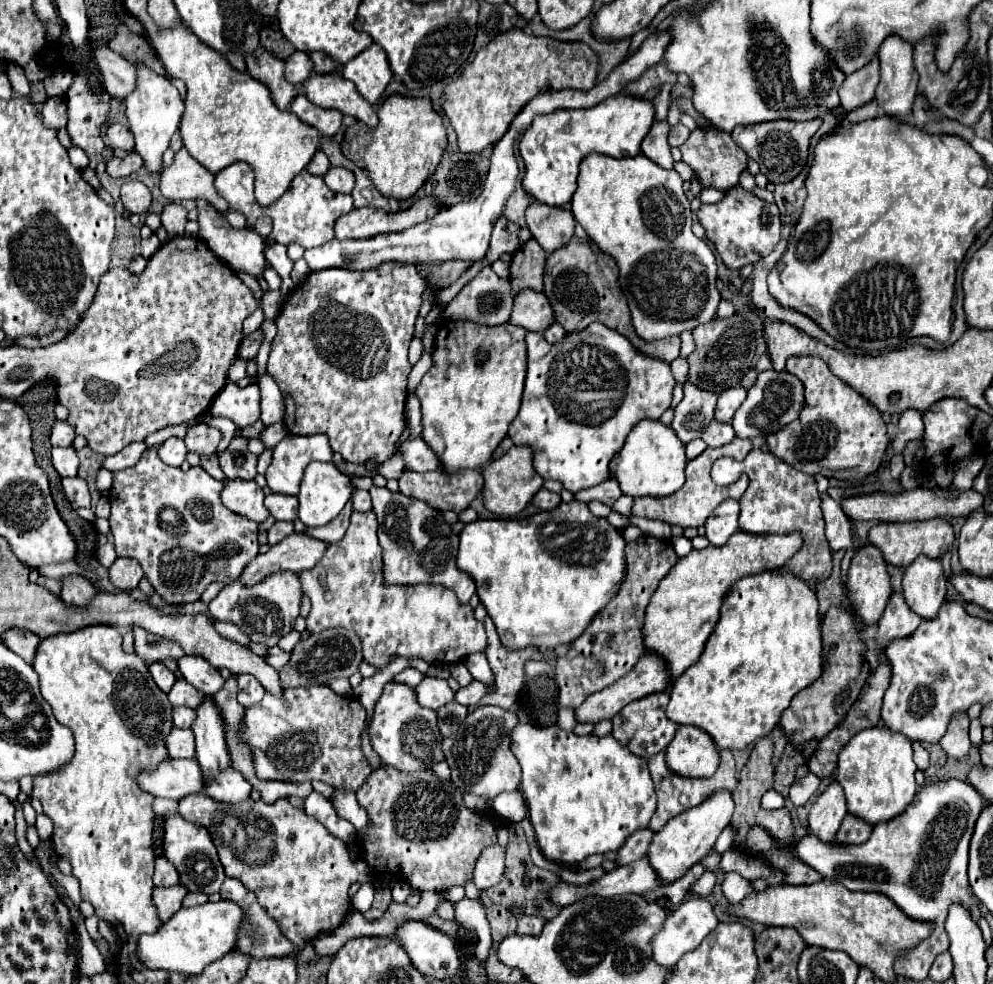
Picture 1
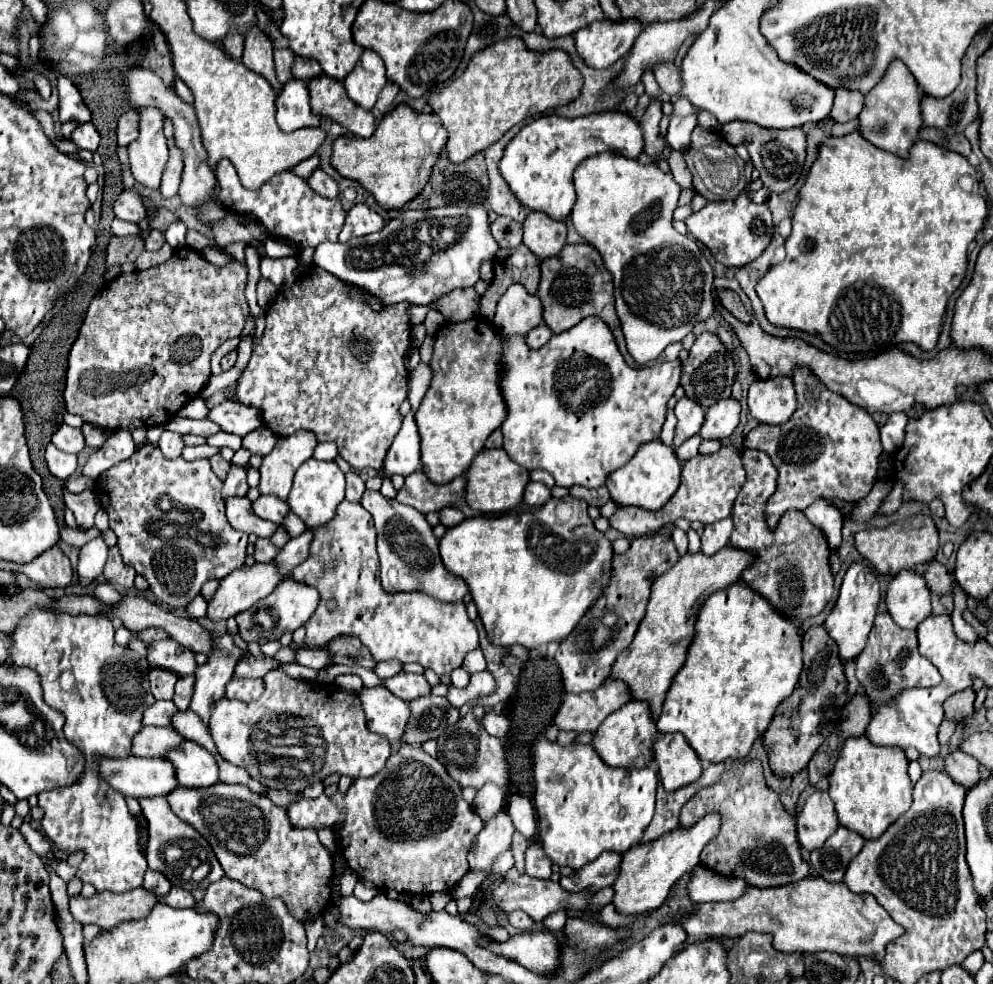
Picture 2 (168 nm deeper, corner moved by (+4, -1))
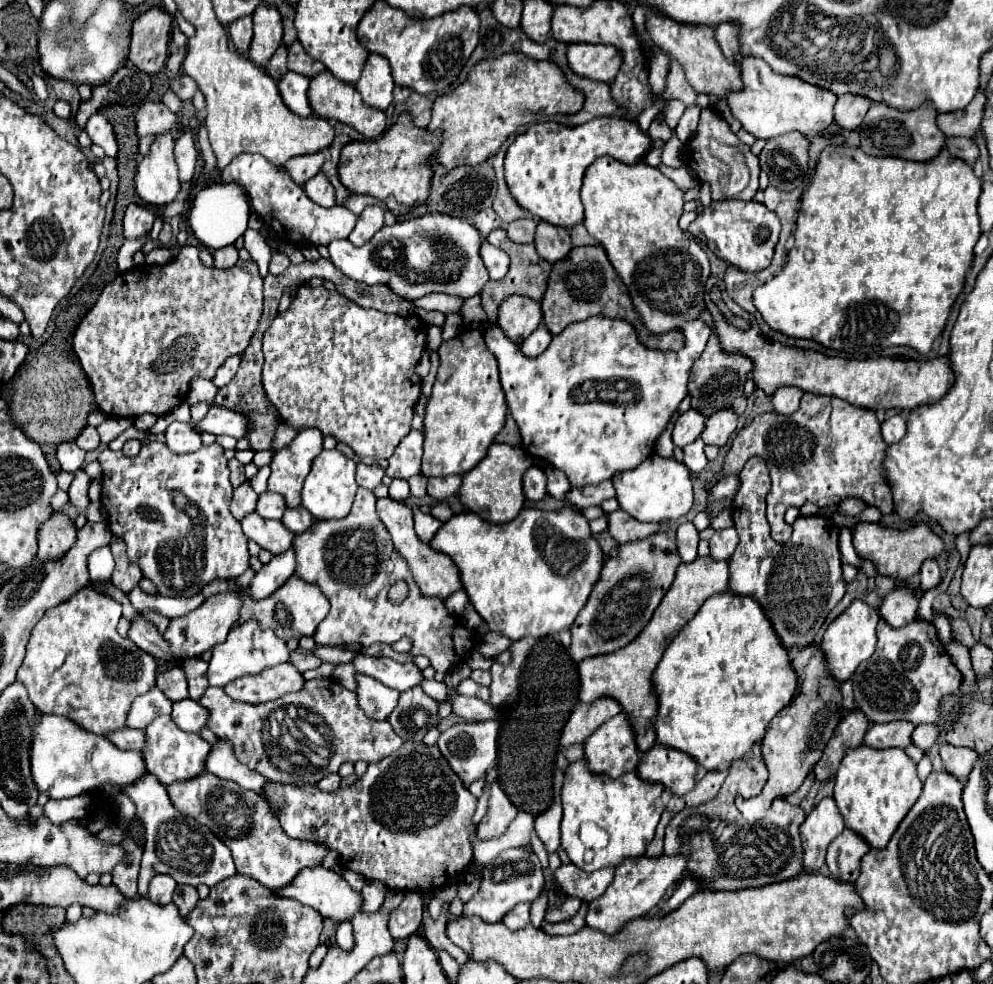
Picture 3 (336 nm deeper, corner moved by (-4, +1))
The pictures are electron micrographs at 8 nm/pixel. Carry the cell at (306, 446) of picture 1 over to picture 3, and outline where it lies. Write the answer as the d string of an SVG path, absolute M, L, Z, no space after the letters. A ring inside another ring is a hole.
M316 428L300 432L288 446L278 450L270 462L272 474L268 478L268 490L286 498L290 508L300 506L302 482L310 472L312 460L322 452L322 434Z

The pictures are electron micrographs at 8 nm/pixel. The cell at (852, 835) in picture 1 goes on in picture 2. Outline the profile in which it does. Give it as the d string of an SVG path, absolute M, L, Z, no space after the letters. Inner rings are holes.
M840 826L822 848L810 854L812 866L828 882L842 882L846 866L862 850L864 838L844 826Z

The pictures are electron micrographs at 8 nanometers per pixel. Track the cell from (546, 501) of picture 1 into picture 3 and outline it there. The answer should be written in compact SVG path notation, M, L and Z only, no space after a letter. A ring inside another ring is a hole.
M532 466L526 474L524 474L524 494L530 502L538 502L546 496L546 474Z

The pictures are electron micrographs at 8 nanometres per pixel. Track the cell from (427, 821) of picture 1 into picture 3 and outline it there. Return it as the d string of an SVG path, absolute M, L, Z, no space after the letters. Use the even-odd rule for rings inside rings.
M404 742L396 754L368 766L366 774L348 788L336 792L320 792L316 786L274 784L268 782L264 798L272 810L280 812L280 824L284 832L298 840L316 840L328 844L330 850L338 850L344 868L362 874L368 880L380 880L392 890L404 892L436 892L440 886L452 884L460 872L472 864L472 816L476 810L476 798L468 792L464 782L454 774L438 746L426 746L424 742Z

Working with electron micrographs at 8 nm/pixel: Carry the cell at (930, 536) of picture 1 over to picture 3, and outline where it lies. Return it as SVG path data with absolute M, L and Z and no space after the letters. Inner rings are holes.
M860 522L854 528L854 548L858 556L868 558L876 566L880 576L888 576L900 582L906 582L910 576L914 576L924 560L936 558L942 552L946 552L944 540L938 534L934 534L934 530L926 522L918 522L908 530L896 530L882 524Z

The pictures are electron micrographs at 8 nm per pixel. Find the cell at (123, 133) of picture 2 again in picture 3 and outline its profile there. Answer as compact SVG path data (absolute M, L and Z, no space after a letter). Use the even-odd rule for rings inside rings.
M146 102L136 112L136 134L154 136L156 132L168 132L178 120L162 102Z

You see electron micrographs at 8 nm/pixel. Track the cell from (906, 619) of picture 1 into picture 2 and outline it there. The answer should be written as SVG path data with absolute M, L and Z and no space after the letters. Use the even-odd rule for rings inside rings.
M878 612L864 652L856 660L856 678L860 682L858 694L864 694L872 706L884 706L892 702L902 690L916 686L936 686L942 676L928 658L920 656L916 630L904 630L894 624L888 612Z

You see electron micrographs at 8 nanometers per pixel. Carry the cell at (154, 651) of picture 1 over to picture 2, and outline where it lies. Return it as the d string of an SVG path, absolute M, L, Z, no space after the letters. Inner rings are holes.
M148 628L148 630L140 630L138 632L138 636L140 636L140 640L142 642L146 642L146 644L150 644L150 642L156 642L156 640L164 640L164 638L168 638L168 634L164 632L164 630L160 630L160 628Z

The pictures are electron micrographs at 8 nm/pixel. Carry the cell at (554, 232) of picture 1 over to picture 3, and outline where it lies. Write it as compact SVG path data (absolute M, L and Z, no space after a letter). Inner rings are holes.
M542 220L536 226L534 246L536 246L540 258L544 258L546 262L554 264L556 260L566 258L568 252L572 250L570 232L566 228L562 228L562 226L554 226L554 224Z

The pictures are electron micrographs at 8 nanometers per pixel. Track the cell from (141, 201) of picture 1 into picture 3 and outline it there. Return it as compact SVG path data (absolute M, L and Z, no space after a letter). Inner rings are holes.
M128 204L126 214L124 214L124 236L126 238L138 238L146 234L152 228L154 222L154 212L140 206L140 204Z

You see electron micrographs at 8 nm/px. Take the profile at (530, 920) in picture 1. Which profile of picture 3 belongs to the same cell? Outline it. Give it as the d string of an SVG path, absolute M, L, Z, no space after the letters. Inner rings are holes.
M530 904L514 906L514 910L508 912L508 916L502 920L510 930L520 930L530 924Z

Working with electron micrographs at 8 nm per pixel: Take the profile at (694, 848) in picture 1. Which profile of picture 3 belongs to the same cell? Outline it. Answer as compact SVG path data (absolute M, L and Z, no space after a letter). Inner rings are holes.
M672 854L672 856L640 856L640 858L626 858L614 874L612 884L608 890L590 902L590 910L586 914L586 924L590 928L598 928L606 934L616 934L620 926L626 922L644 916L648 910L652 910L668 888L676 886L678 880L686 874L688 866L688 854Z

